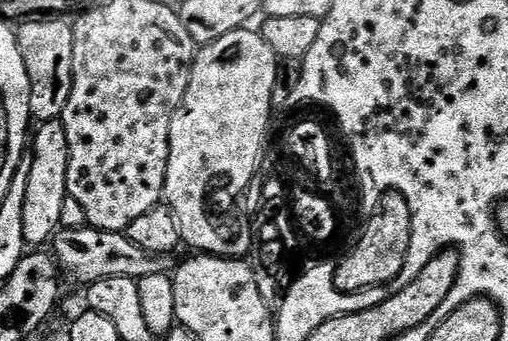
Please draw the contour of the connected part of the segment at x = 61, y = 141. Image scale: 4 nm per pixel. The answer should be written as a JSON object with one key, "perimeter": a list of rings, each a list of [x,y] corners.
{"perimeter":[[[59,119],[39,123],[34,128],[29,157],[33,161],[33,169],[29,169],[29,185],[25,189],[21,229],[28,245],[43,245],[46,239],[48,242],[55,232],[60,230],[61,205],[65,205],[65,201],[69,197],[67,194],[69,141],[65,137],[65,129]]]}

